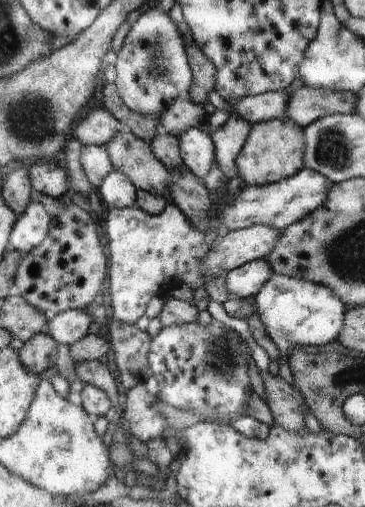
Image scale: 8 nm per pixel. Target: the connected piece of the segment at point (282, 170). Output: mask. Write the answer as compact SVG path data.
M284 119L253 123L241 156L237 158L238 174L247 185L264 186L293 177L305 168L306 138L302 126Z

